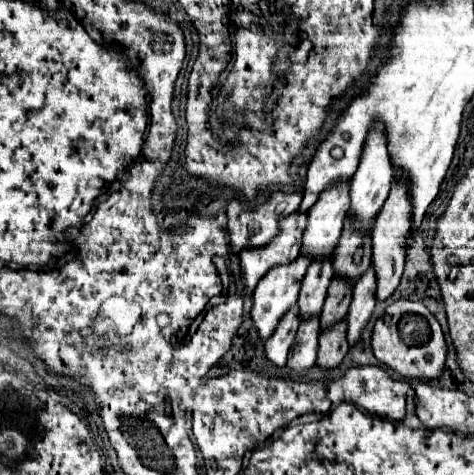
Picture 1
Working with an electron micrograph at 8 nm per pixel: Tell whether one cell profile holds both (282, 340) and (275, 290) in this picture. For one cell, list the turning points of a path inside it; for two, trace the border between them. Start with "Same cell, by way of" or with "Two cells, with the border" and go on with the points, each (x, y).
Two cells, with the border (263, 341), (268, 340), (274, 334), (283, 315), (288, 310), (291, 310), (292, 306), (297, 305)

